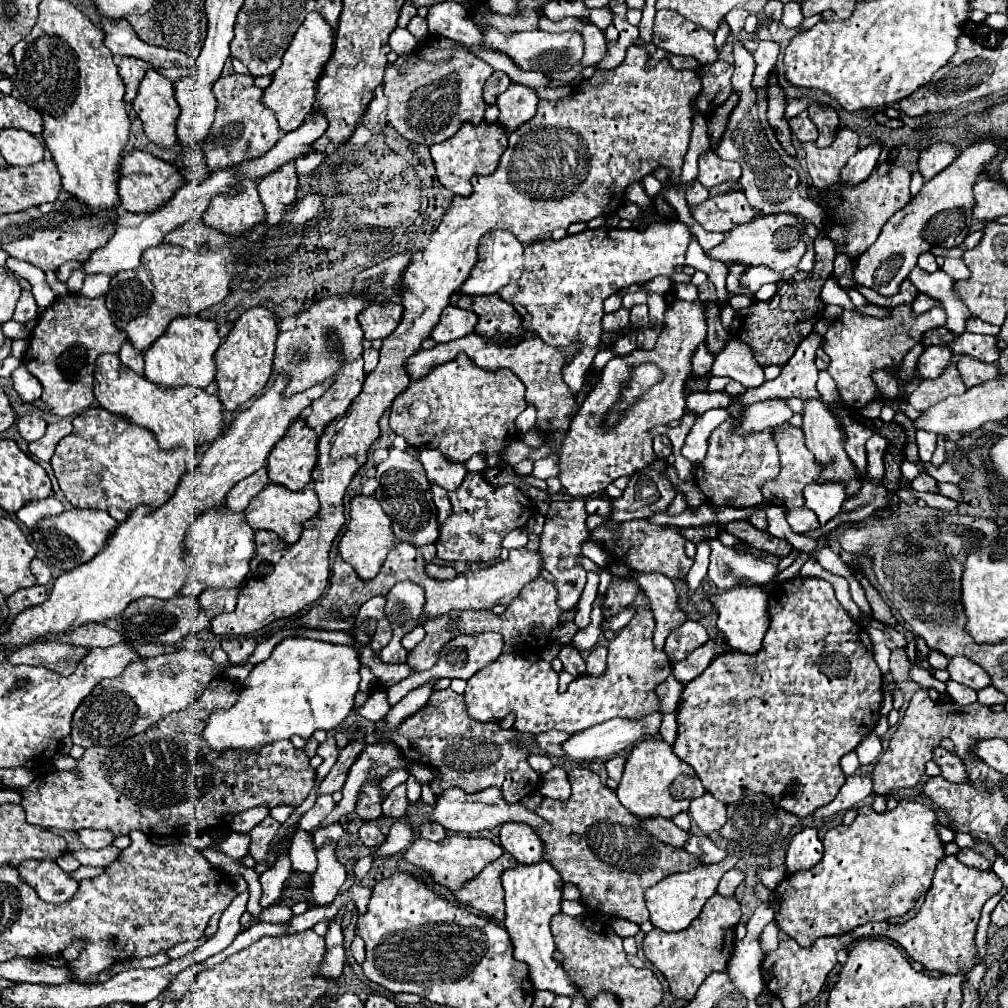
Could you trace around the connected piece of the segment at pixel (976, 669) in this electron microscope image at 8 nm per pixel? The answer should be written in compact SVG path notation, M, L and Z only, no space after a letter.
M954 656L948 658L948 666L946 666L950 678L954 682L960 682L964 686L970 686L974 690L980 690L984 686L990 686L990 676L972 660L968 660L966 656Z

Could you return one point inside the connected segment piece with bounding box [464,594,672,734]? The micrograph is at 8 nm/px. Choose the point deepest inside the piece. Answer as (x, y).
(511, 684)

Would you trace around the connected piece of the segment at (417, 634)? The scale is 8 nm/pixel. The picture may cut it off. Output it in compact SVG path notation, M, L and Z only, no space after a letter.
M418 626L418 628L414 628L412 632L408 632L408 634L402 638L402 646L410 652L422 638L424 638L424 630Z

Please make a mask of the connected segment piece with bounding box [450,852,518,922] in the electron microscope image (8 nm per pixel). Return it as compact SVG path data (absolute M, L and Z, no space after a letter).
M504 852L500 858L496 858L492 864L488 864L476 878L462 884L458 890L450 890L454 898L470 906L496 922L504 920L504 890L502 890L502 872L506 868L514 868L518 862Z

